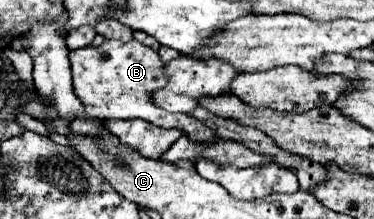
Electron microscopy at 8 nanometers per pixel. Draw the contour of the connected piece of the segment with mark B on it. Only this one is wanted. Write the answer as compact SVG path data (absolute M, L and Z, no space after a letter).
M105 40L101 46L87 46L69 52L71 70L73 70L73 90L77 98L83 102L87 116L97 120L131 120L141 118L161 128L181 128L195 142L213 140L215 132L211 132L203 122L191 118L187 114L171 114L163 108L157 108L151 100L151 94L157 88L167 84L163 76L163 62L155 50L137 40L127 44L119 40Z

